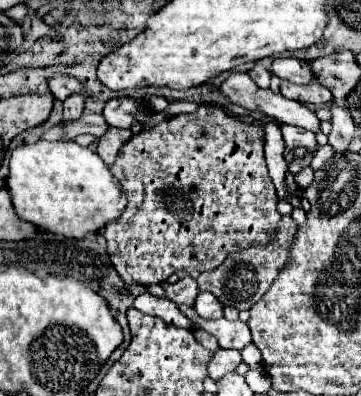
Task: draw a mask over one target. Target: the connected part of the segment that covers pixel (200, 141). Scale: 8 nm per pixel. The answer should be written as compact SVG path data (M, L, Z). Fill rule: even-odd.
M200 105L194 113L180 113L176 117L168 117L162 123L158 123L156 127L144 129L142 133L134 135L120 149L118 159L110 167L110 171L114 173L114 177L124 187L126 197L128 197L128 207L126 207L126 211L122 213L122 217L118 221L112 221L104 229L104 237L108 241L110 261L112 261L114 269L118 271L118 275L122 277L122 281L126 281L128 285L134 285L134 283L140 283L140 285L146 285L146 287L150 287L154 283L162 285L176 271L184 271L184 273L210 271L210 269L222 265L222 261L226 259L228 253L248 249L252 245L270 245L274 241L274 233L278 233L278 223L280 223L282 215L276 211L278 195L276 195L276 187L274 187L274 183L268 175L268 167L266 167L266 161L264 161L264 125L260 121L246 125L246 123L238 121L238 117L228 115L224 109L220 109L216 105Z

